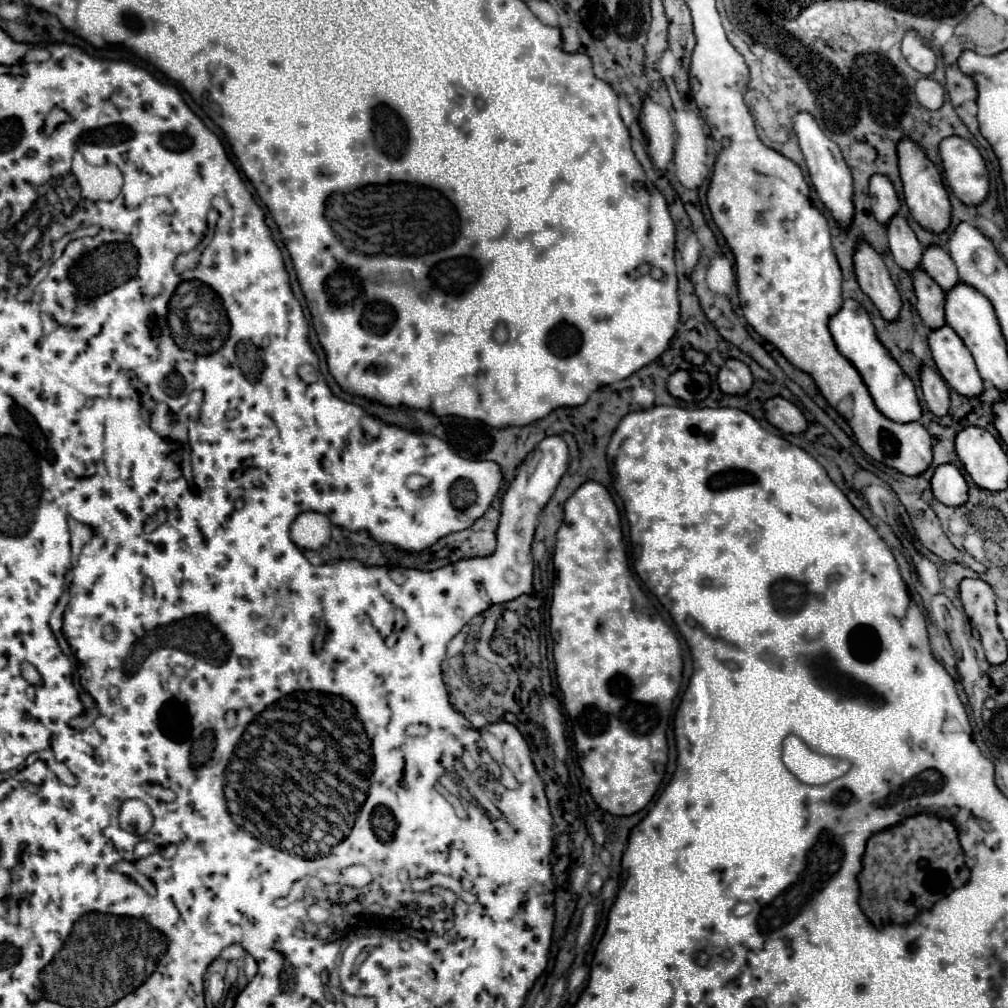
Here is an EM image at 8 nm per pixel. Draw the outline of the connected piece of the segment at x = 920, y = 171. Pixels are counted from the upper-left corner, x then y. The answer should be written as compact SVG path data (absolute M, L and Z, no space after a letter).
M903 139L899 143L897 151L899 151L901 181L903 181L903 189L905 189L905 203L911 211L913 219L931 233L943 233L951 225L951 203L949 203L949 195L947 195L947 189L943 187L937 167L927 159L925 151L911 139Z

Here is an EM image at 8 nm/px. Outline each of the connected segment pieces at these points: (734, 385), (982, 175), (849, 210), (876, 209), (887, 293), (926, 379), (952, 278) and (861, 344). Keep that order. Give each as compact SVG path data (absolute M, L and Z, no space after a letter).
M727 359L725 365L719 369L717 383L719 383L723 393L745 395L753 385L753 375L751 375L749 367L743 361Z
M957 135L939 143L939 157L951 191L965 205L979 205L989 191L989 175L979 151Z
M809 113L795 115L793 131L795 131L801 151L805 155L809 177L811 177L811 183L817 191L817 197L821 199L825 209L831 213L831 217L837 221L837 225L841 229L849 229L851 221L853 221L853 177L851 177L851 171L849 171L839 147L823 135L817 121Z
M873 175L869 185L869 195L871 195L873 215L885 227L885 223L889 223L889 219L893 219L893 215L897 215L901 207L891 181L883 175Z
M865 241L859 243L855 253L855 273L865 295L875 303L885 321L895 321L901 311L901 297L881 255Z
M923 367L921 371L921 389L927 401L927 407L933 415L941 417L949 411L949 389L947 383L941 379L941 375L935 369Z
M927 247L923 253L921 267L943 291L951 291L959 283L955 263L953 259L949 259L949 253L941 247Z
M845 299L843 307L837 315L831 317L829 323L833 341L839 349L839 353L853 363L853 367L859 371L869 395L875 401L875 407L891 421L895 423L911 423L919 421L921 417L921 405L915 393L913 381L903 373L899 363L889 355L889 351L879 341L875 327L867 315L867 311L853 299Z

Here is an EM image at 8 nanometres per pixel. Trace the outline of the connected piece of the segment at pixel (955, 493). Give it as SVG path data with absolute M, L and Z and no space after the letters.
M951 463L937 467L937 471L931 479L931 487L933 487L933 495L947 507L959 507L967 501L969 487L967 487L961 471Z

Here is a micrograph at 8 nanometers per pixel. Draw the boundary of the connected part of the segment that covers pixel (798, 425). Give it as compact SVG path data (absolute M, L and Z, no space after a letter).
M773 397L765 401L765 419L783 433L803 433L807 429L803 413L783 397Z

